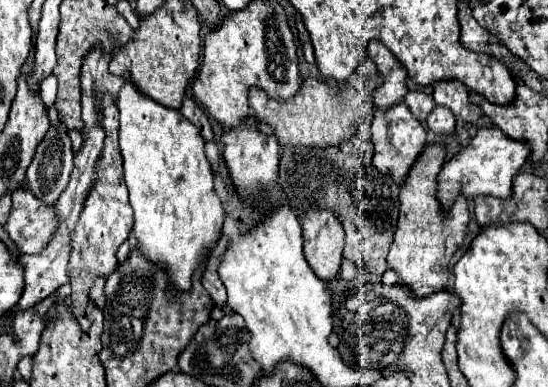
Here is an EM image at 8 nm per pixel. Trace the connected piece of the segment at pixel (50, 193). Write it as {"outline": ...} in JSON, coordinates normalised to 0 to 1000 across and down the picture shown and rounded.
{"outline":[[[106,313],[88,333],[47,442],[47,463],[62,504],[69,504],[88,530],[99,530],[124,478],[131,411],[135,395],[124,328]]]}

